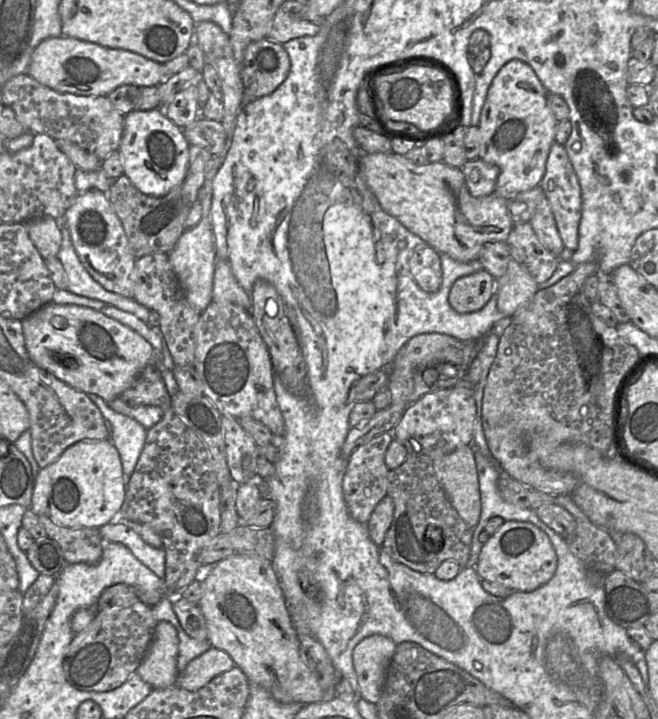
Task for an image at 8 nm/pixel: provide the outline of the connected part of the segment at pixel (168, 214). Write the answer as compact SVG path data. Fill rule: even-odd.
M189 146L189 164L183 181L168 194L155 197L140 192L131 181L122 175L113 181L107 192L108 199L123 226L129 247L136 259L152 254L169 254L184 230L184 222L200 189L205 182L205 169L213 157L207 150Z

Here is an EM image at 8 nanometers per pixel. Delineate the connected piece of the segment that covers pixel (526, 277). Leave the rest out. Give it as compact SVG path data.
M511 260L506 273L496 279L497 308L506 317L512 317L532 300L539 284L518 262Z

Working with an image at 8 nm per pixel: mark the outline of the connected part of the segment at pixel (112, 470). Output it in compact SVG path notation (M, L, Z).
M86 439L70 446L55 462L40 469L35 477L31 509L38 516L48 516L64 527L101 528L110 523L118 511L121 511L126 498L126 490L121 457L113 442L110 439Z

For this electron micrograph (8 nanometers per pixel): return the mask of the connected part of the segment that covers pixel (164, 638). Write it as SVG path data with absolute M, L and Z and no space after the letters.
M168 621L158 622L148 650L137 668L143 681L152 688L166 688L176 685L179 670L177 657L178 633Z

